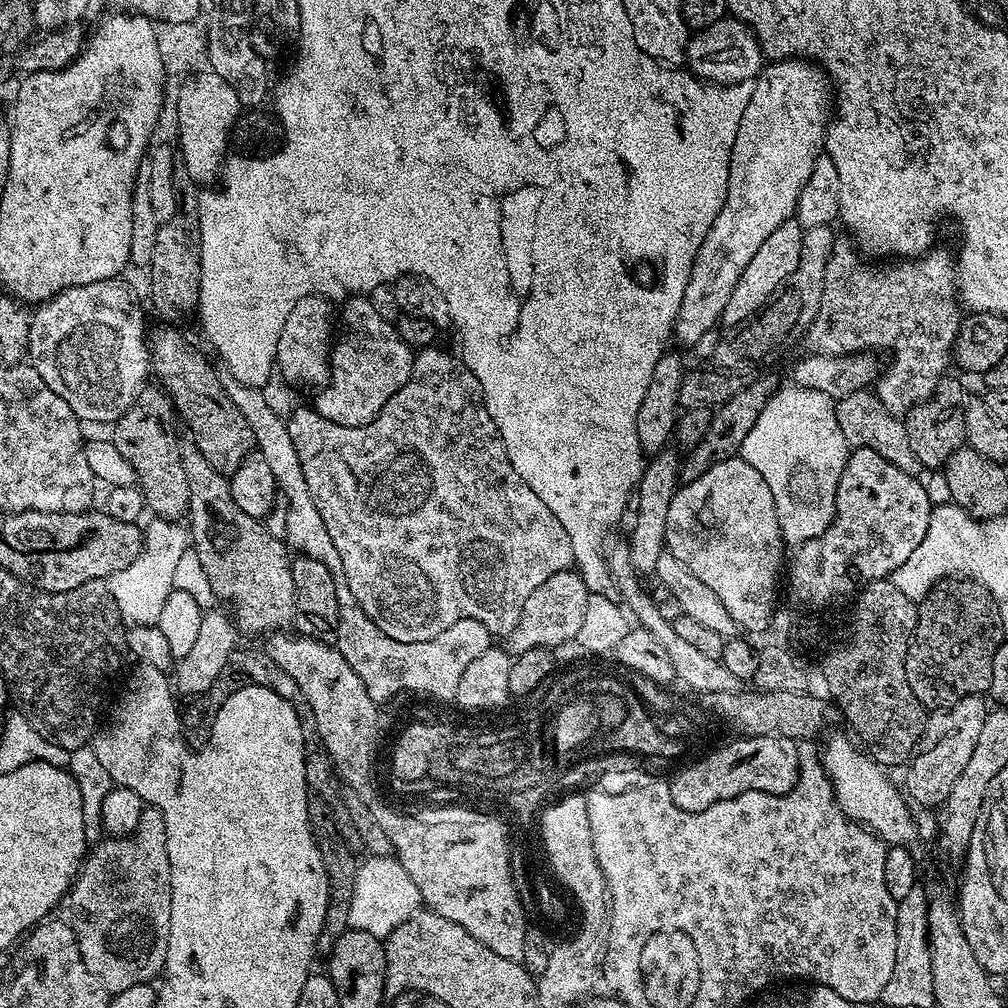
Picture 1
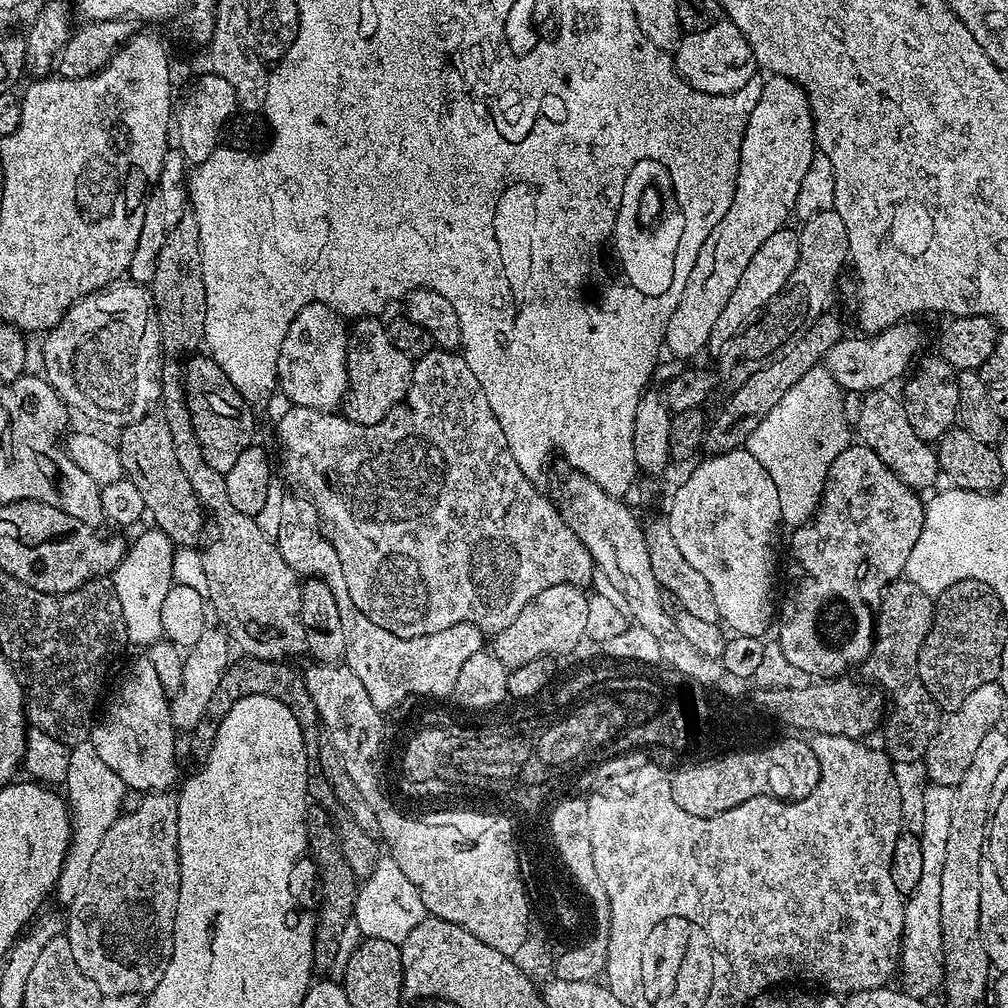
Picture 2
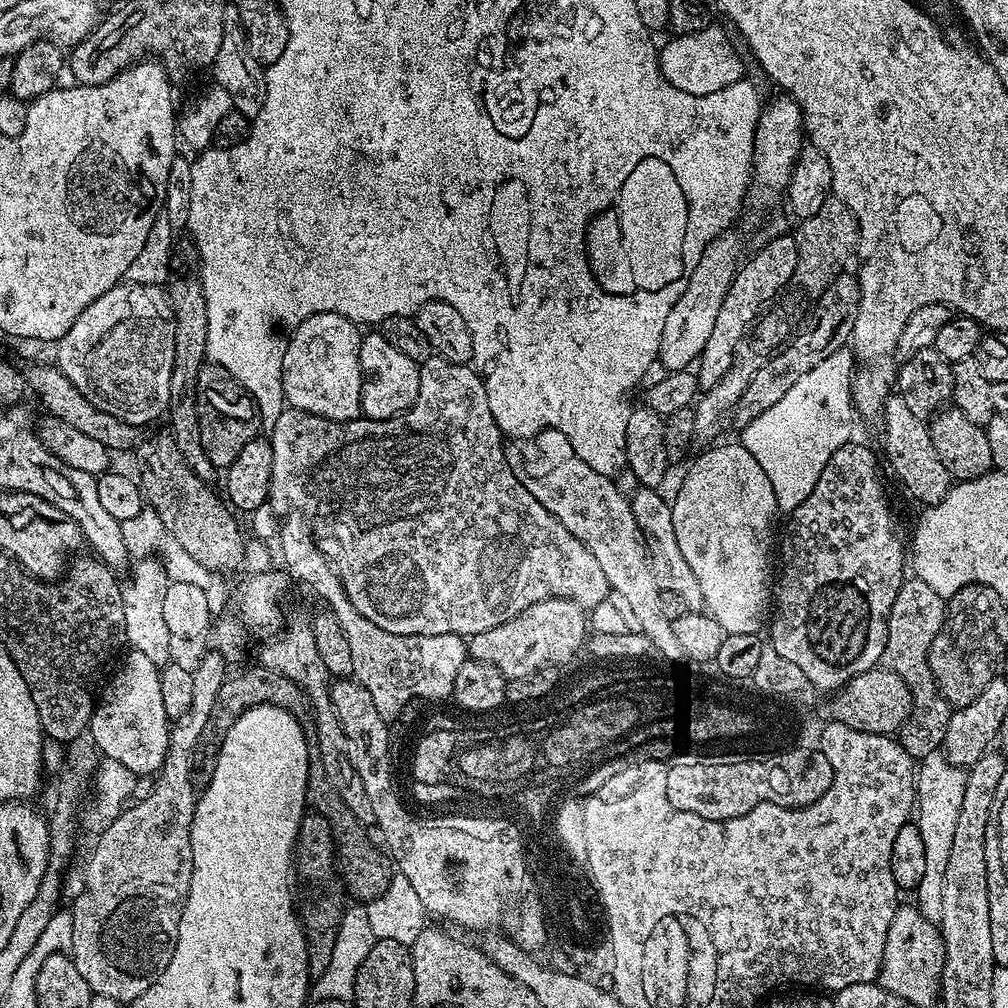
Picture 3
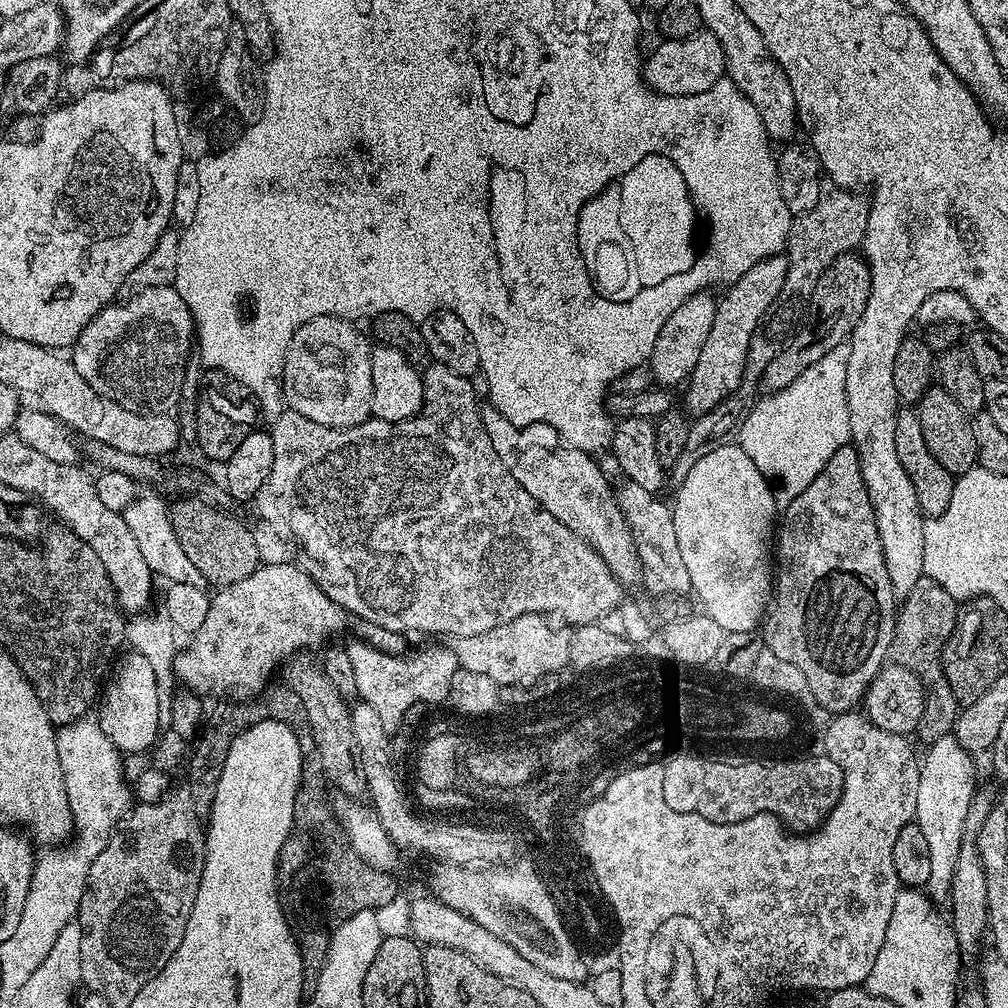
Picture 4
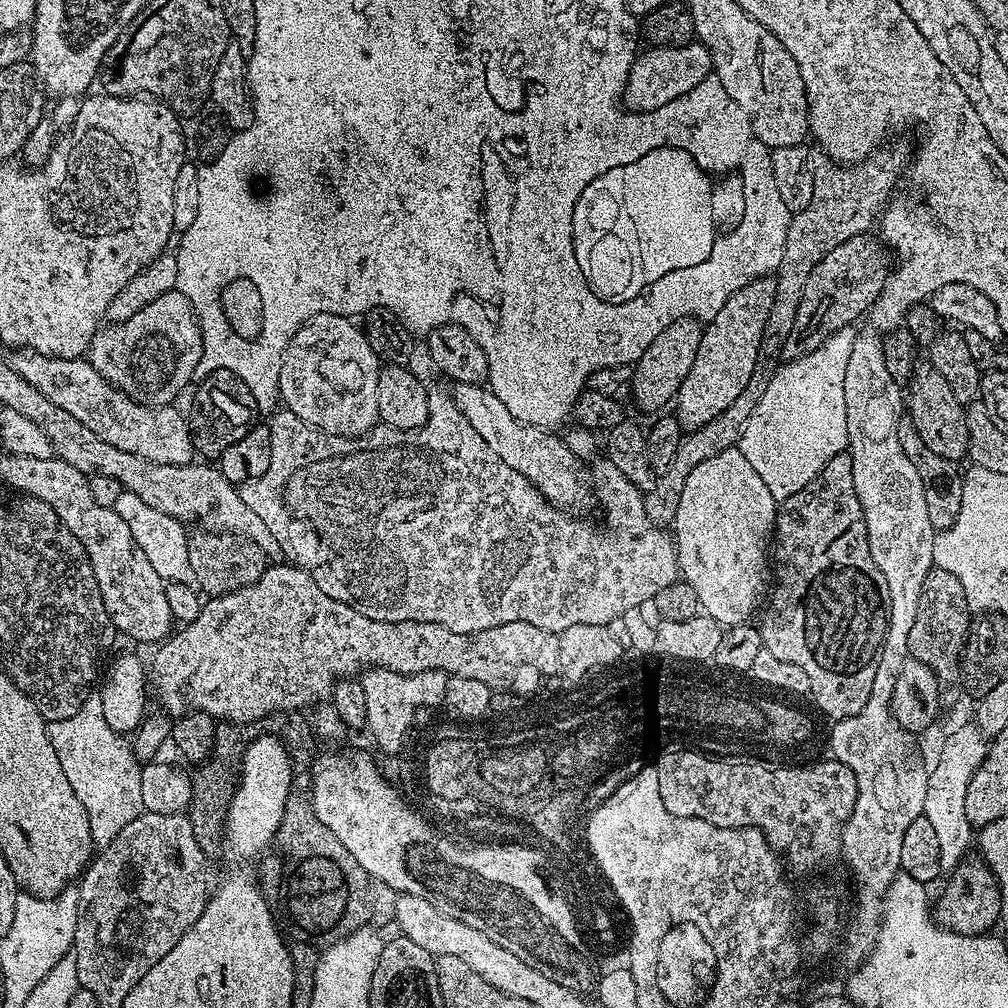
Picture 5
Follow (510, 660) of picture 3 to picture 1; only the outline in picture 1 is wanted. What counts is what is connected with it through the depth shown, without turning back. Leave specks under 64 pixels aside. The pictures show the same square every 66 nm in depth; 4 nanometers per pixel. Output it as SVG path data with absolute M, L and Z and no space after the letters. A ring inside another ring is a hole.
M569 570L546 578L542 586L526 598L526 606L522 606L522 618L518 618L518 626L506 637L506 643L515 649L531 648L535 644L556 645L562 640L572 639L578 634L586 613L589 595L586 582L582 582L579 572Z

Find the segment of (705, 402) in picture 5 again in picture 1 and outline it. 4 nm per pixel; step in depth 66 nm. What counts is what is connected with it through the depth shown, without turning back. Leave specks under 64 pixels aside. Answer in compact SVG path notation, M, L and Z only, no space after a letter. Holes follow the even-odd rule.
M795 218L782 222L774 234L758 246L758 251L750 262L746 262L746 270L742 270L742 278L738 278L738 286L734 286L734 294L730 294L730 302L726 302L726 310L722 310L720 324L735 326L744 320L750 320L763 308L765 302L774 295L778 288L783 288L786 278L798 270L798 258L802 258L802 238L804 229Z

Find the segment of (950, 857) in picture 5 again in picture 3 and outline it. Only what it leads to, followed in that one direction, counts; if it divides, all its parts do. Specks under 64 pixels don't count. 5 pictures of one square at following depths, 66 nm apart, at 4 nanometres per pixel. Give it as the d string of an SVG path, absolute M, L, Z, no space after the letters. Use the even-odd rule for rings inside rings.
M931 755L921 759L915 773L916 802L914 823L926 845L926 874L914 890L915 907L929 918L939 917L942 906L942 878L946 878L946 862L950 858L950 845L958 823L958 810L962 810L962 794L966 792L966 772L963 767L952 764L946 757Z

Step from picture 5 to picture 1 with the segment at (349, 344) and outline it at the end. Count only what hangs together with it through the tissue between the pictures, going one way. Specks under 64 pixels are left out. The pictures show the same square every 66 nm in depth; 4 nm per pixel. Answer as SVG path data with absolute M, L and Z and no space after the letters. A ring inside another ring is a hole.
M307 296L290 310L282 334L278 334L276 363L278 376L288 384L297 384L300 388L319 389L330 379L330 361L334 343L334 308L322 296Z

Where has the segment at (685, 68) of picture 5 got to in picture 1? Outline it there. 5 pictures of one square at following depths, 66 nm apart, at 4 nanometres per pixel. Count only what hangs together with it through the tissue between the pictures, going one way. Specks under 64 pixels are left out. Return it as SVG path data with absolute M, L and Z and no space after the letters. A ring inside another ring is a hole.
M725 18L714 22L714 26L699 29L688 42L687 71L710 84L741 84L747 80L755 80L765 64L764 51L752 29L735 18Z

